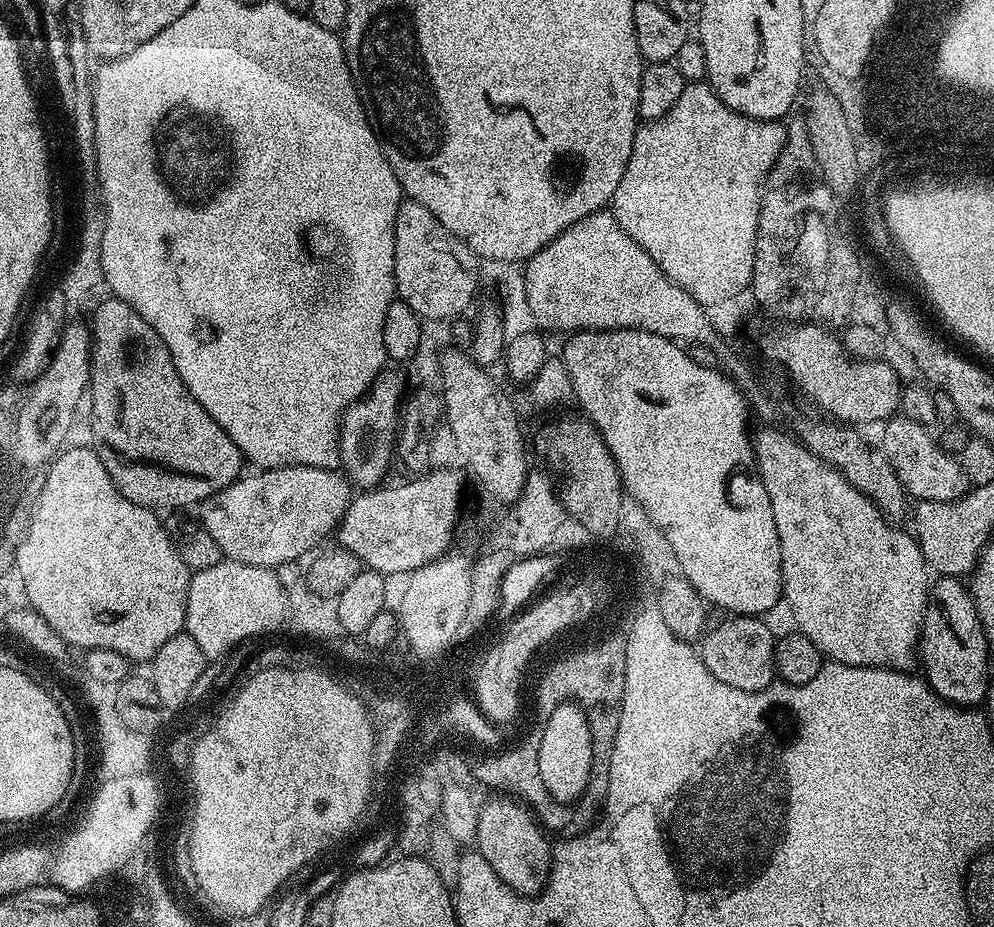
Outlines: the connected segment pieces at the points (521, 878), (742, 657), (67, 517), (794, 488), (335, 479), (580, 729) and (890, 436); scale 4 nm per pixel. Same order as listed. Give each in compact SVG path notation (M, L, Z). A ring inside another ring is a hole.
M510 800L494 803L491 808L483 808L483 819L480 824L480 840L483 849L482 858L490 862L490 870L506 882L516 892L531 892L539 887L543 879L544 864L547 864L547 852L544 841L537 835L528 818L519 808L513 807Z
M737 616L724 618L720 625L703 637L698 651L705 660L705 669L718 678L718 682L726 682L726 686L734 686L734 690L761 692L766 690L777 679L776 674L776 642L769 625L763 619L754 616Z
M68 446L56 456L49 466L46 474L45 486L42 487L41 497L38 498L36 510L36 524L31 524L28 540L22 542L22 558L24 566L22 568L22 579L28 580L28 593L31 594L35 603L33 604L38 614L42 616L55 628L60 628L61 638L68 636L66 643L79 650L91 648L109 648L117 651L125 657L128 662L134 660L151 661L153 654L162 647L165 642L170 642L179 632L184 631L184 615L186 614L186 598L188 597L188 587L192 577L182 558L178 558L178 550L172 544L169 529L160 525L160 520L155 511L151 508L144 508L140 504L130 502L118 490L118 486L109 475L99 454L88 446Z
M757 431L754 436L754 455L756 457L756 471L760 474L760 479L764 481L766 486L766 494L770 494L770 510L774 510L774 526L778 526L778 542L780 543L780 569L782 570L782 582L784 583L784 591L782 593L783 603L788 603L788 608L792 611L791 619L795 624L803 624L804 631L812 636L813 642L820 644L823 650L823 657L837 664L849 664L850 666L866 666L867 668L889 668L890 670L898 670L899 672L912 672L918 664L918 645L920 643L920 630L924 627L924 611L928 605L928 589L930 587L930 569L924 563L924 556L920 553L920 546L913 537L910 540L905 539L900 533L892 532L887 524L884 524L881 514L876 509L876 506L868 504L867 500L856 492L852 491L848 485L844 484L837 476L837 472L798 472L798 470L790 470L792 466L772 466L772 452L764 452L764 438L760 431Z
M286 466L256 470L253 473L253 476L241 475L240 479L211 496L198 508L199 523L214 537L214 542L218 542L224 557L250 566L292 562L307 557L311 548L319 549L319 544L331 532L333 535L339 529L340 519L346 514L354 495L348 477L328 466Z
M573 702L563 703L550 712L548 721L539 729L538 737L538 774L542 782L548 783L548 788L560 796L560 800L568 800L568 796L577 796L580 788L584 788L584 780L588 780L588 749L591 747L590 726L587 725L583 710Z
M897 414L887 421L883 428L883 454L889 460L894 474L900 479L900 484L909 497L917 501L950 502L959 500L969 491L970 485L964 477L963 470L960 469L959 459L944 449L935 435L931 436L928 433L931 432L929 425L919 424L903 414Z

